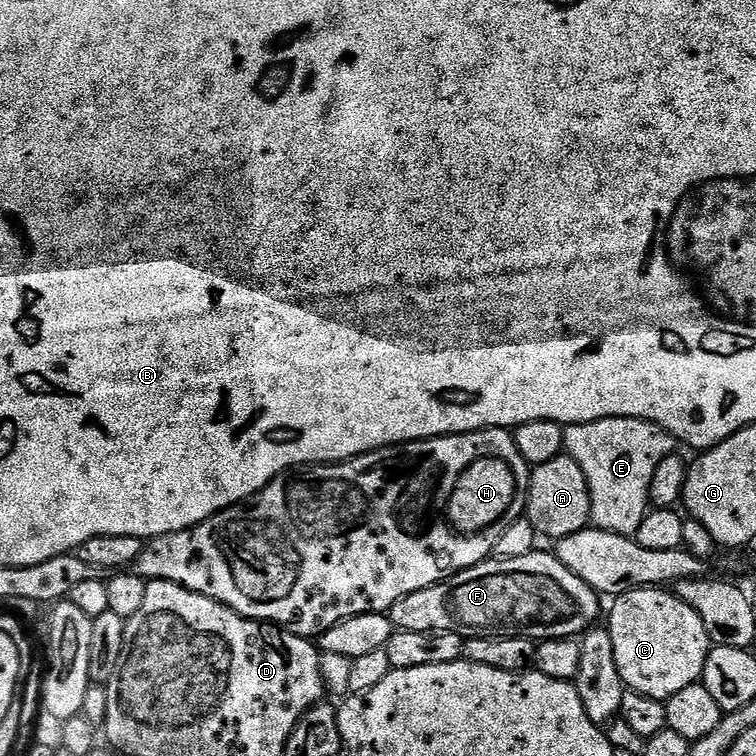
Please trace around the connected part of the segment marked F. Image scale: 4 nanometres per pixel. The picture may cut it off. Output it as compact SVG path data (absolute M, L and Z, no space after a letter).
M537 550L522 558L501 560L489 558L482 564L467 568L457 576L451 576L441 584L406 594L394 602L390 619L393 629L401 632L418 630L450 630L467 639L483 636L509 636L510 638L527 638L527 640L567 640L579 637L597 623L600 616L601 597L590 585L582 582L578 574L571 572L551 551Z

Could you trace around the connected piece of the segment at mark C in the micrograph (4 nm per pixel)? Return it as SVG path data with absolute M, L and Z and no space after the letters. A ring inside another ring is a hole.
M660 586L636 588L625 596L615 597L611 604L612 613L608 616L606 627L614 642L614 662L618 662L618 674L622 674L627 691L667 702L671 696L678 694L678 690L686 690L686 686L697 683L703 677L710 651L708 631L702 618L698 618L696 611L686 606L686 602L682 602L675 591Z

